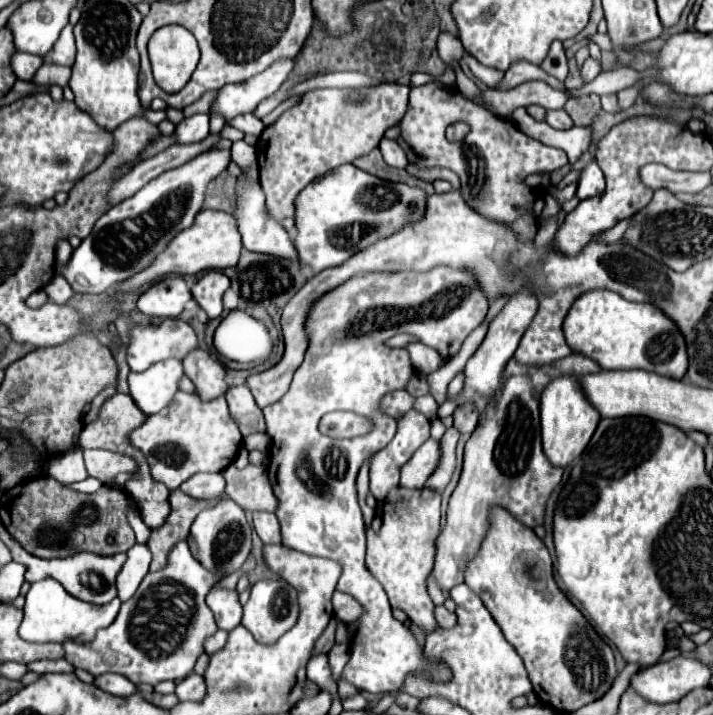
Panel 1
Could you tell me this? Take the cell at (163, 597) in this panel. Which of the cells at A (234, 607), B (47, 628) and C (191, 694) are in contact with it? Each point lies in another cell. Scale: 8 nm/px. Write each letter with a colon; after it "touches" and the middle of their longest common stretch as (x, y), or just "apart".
A: touches (210, 608)
B: touches (96, 631)
C: touches (184, 677)

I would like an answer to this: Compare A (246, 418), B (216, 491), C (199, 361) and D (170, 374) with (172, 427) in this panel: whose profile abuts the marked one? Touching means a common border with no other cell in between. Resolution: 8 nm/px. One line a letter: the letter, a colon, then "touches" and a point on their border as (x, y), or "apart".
A: touches (232, 417)
B: touches (199, 472)
C: touches (210, 399)
D: touches (165, 406)

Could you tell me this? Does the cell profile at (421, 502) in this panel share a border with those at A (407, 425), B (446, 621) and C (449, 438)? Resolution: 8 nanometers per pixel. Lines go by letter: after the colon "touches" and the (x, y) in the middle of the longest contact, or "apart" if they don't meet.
A: touches (387, 493)
B: touches (434, 617)
C: touches (432, 489)

